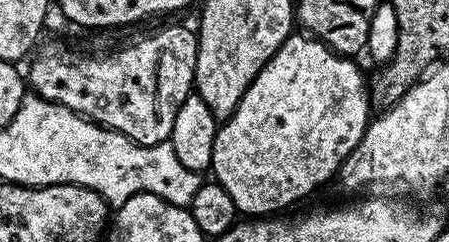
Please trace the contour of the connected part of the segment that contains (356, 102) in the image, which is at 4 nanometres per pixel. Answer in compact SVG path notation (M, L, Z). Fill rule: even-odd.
M294 32L275 52L275 56L271 56L262 70L255 76L255 80L247 88L247 92L243 96L243 100L239 100L239 104L235 108L235 112L230 118L224 119L218 125L217 135L215 136L215 148L213 149L213 165L211 167L212 177L220 186L227 188L227 196L231 196L231 200L235 200L238 211L245 216L273 216L276 210L285 210L288 206L296 204L300 198L308 196L312 190L317 190L329 177L336 175L341 169L341 163L345 157L358 146L361 137L365 135L365 129L371 121L371 113L369 114L369 94L365 91L365 78L361 75L361 70L356 66L352 57L335 53L330 46L320 42L319 39L310 36L305 32Z

